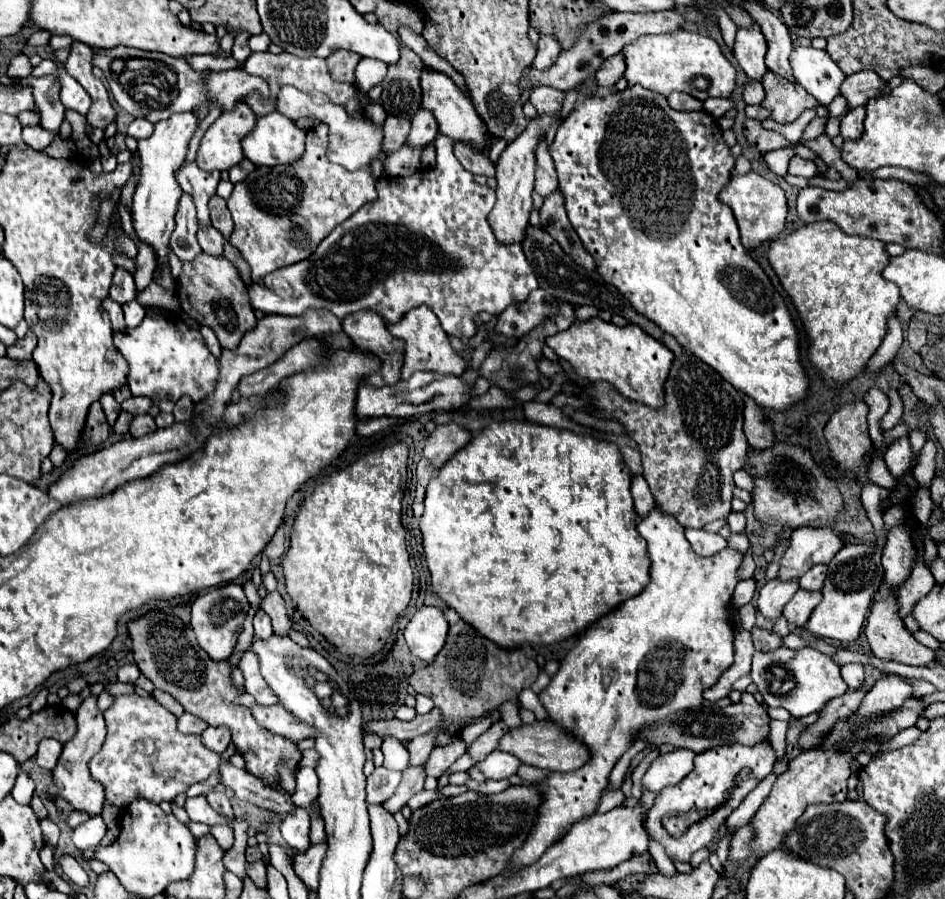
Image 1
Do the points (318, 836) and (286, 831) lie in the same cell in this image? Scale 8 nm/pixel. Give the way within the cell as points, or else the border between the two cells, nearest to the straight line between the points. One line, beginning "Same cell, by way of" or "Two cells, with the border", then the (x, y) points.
Two cells, with the border (312, 844), (310, 840), (312, 816), (314, 816), (314, 814), (316, 813), (319, 813)

